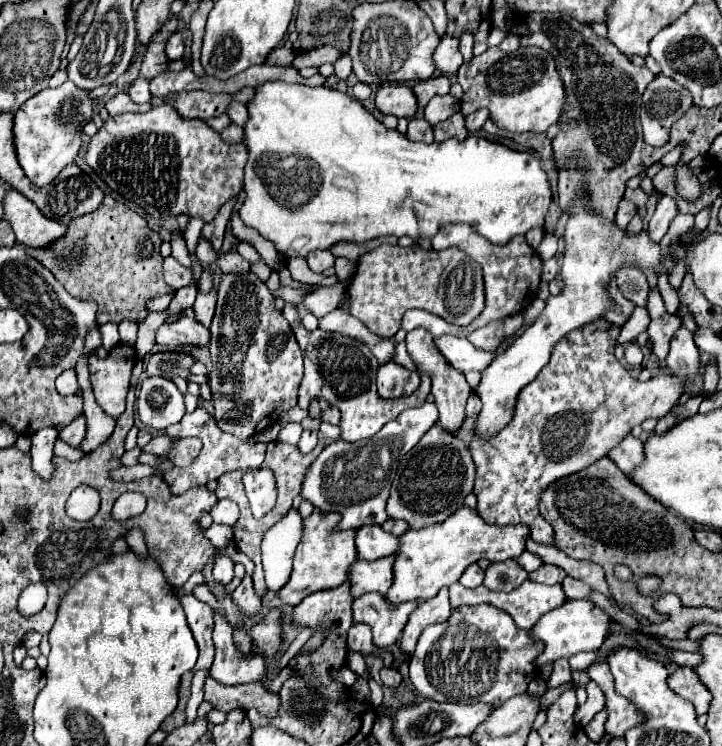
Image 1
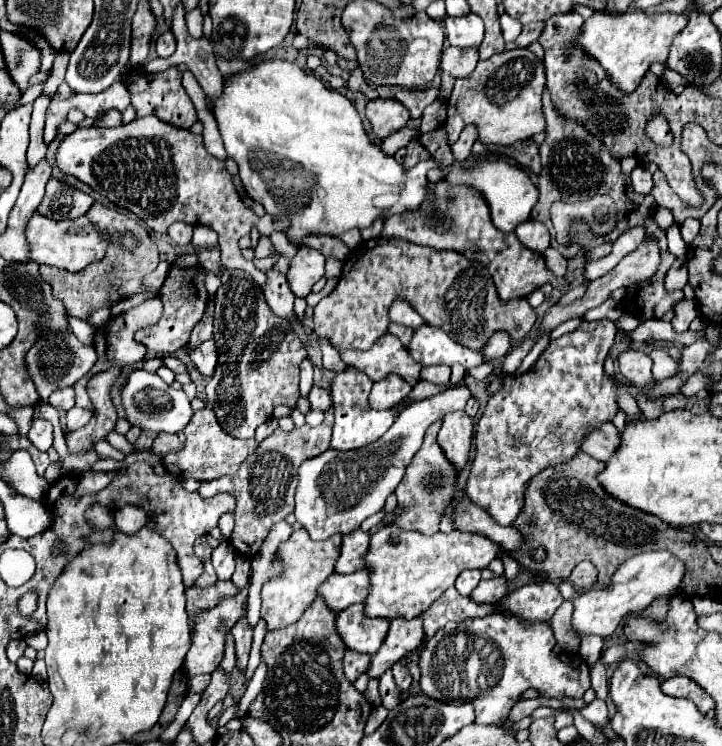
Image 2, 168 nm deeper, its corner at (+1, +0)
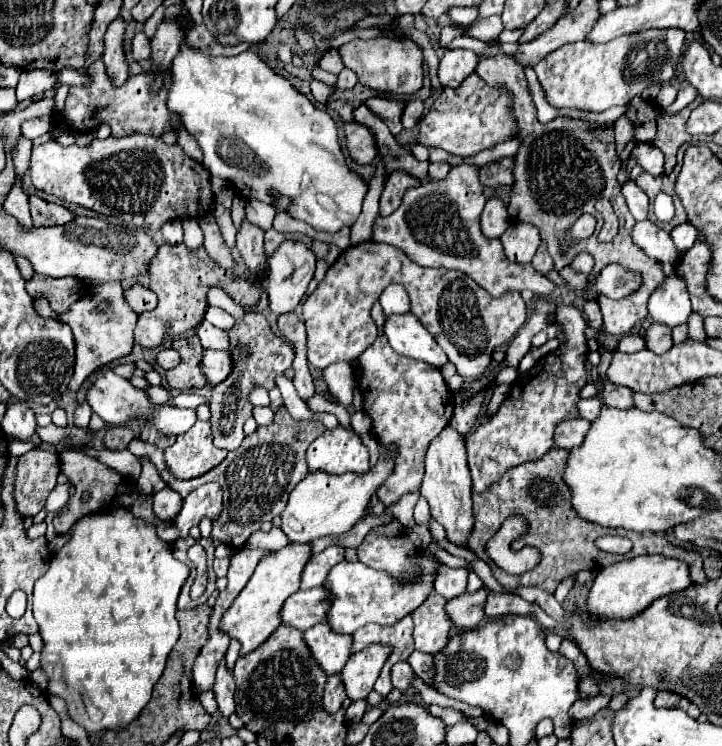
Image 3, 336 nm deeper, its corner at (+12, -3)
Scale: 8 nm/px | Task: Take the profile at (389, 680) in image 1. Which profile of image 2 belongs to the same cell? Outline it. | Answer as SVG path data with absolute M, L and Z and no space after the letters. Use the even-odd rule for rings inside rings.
M395 663L395 665L393 665L393 675L395 675L395 683L397 683L397 687L403 689L403 691L407 691L409 685L411 685L411 681L413 681L413 677L411 677L407 665L403 665L403 663Z

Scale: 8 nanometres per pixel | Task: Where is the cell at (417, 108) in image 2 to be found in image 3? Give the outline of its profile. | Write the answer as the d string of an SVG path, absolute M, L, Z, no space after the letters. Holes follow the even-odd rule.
M372 96L366 100L366 106L386 120L386 124L394 136L402 130L402 112L404 112L406 100L396 100L396 98L388 98L388 96Z

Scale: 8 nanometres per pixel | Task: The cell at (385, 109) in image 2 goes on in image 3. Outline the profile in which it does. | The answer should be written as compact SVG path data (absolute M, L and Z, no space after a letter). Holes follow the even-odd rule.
M352 120L344 126L344 134L346 134L346 146L354 160L358 160L360 164L370 164L372 160L376 160L378 156L376 136L368 126Z

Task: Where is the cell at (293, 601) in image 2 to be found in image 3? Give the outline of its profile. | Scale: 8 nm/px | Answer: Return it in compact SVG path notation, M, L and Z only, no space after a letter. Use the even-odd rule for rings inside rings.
M290 542L284 548L264 556L244 590L236 596L232 606L224 612L224 618L220 622L220 628L228 632L232 638L238 638L242 642L240 654L248 654L256 650L278 626L280 626L280 612L284 606L284 600L292 596L292 592L300 590L300 580L302 572L312 556L312 546L310 544L296 544Z

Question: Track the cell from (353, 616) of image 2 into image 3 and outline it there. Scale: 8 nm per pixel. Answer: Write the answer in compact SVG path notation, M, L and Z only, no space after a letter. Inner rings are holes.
M326 622L306 630L304 640L328 676L340 672L352 654L352 634L338 634Z

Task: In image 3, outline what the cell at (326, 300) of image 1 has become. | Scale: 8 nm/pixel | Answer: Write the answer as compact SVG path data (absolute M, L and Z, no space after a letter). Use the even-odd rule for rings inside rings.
M330 364L328 368L322 370L322 380L328 392L332 392L332 396L342 406L348 408L352 402L352 388L354 388L352 366L350 364Z

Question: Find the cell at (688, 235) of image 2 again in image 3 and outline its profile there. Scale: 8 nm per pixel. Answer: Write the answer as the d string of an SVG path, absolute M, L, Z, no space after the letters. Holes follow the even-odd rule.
M644 220L638 222L634 226L634 240L636 244L648 252L650 256L654 256L656 260L660 260L666 266L674 266L678 260L678 250L672 242L672 236L668 232L664 232L660 226Z

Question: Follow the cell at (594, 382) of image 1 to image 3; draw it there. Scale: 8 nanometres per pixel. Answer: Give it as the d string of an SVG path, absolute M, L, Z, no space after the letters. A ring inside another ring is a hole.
M558 306L556 320L564 326L564 342L554 352L542 356L536 366L530 368L530 372L522 372L512 382L512 388L496 414L484 416L480 426L466 438L468 466L476 494L482 494L496 484L508 468L542 458L554 448L556 426L564 420L580 418L578 400L580 390L586 384L588 340L584 330L588 324L574 306Z

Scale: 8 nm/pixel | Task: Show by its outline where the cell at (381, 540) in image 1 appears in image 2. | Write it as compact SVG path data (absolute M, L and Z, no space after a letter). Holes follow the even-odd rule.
M357 529L343 535L341 553L335 563L335 573L353 573L363 569L363 553L369 549L369 533Z

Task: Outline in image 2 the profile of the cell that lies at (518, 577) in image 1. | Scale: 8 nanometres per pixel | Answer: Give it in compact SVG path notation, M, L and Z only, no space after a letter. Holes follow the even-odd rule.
M497 577L497 579L489 579L489 581L481 581L475 591L469 595L475 603L497 603L507 591L507 581L505 577Z

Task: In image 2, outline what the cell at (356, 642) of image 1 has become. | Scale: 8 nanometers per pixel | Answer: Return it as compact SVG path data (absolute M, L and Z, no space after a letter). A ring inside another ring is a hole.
M345 651L345 659L343 659L343 673L345 673L345 679L347 679L349 683L355 683L357 677L367 671L369 659L371 659L371 655Z

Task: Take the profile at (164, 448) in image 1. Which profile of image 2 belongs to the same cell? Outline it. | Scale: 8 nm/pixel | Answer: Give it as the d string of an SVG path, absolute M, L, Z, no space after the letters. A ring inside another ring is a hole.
M113 431L113 433L107 433L107 437L105 437L115 449L119 449L121 453L125 453L125 455L129 455L135 447L125 439L125 435L119 435L117 431Z

